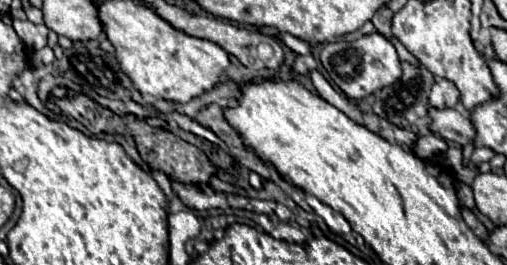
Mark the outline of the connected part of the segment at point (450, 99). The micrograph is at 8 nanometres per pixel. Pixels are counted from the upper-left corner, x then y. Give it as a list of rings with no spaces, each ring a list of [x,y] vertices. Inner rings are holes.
[[[437,80],[429,94],[429,104],[433,108],[455,108],[459,102],[459,90],[451,80]]]

